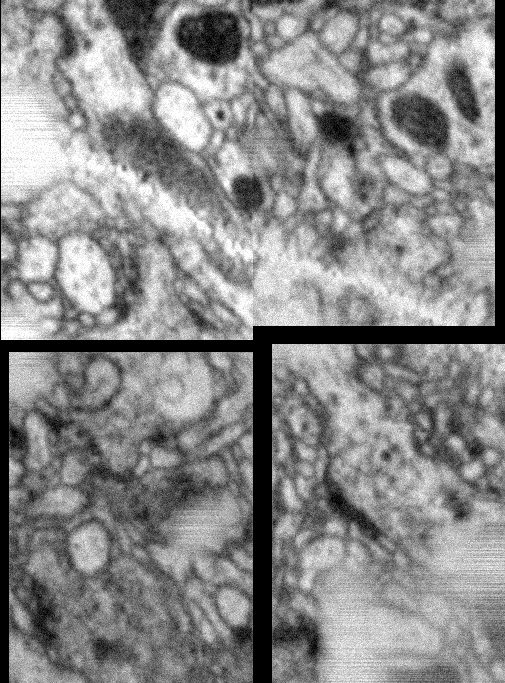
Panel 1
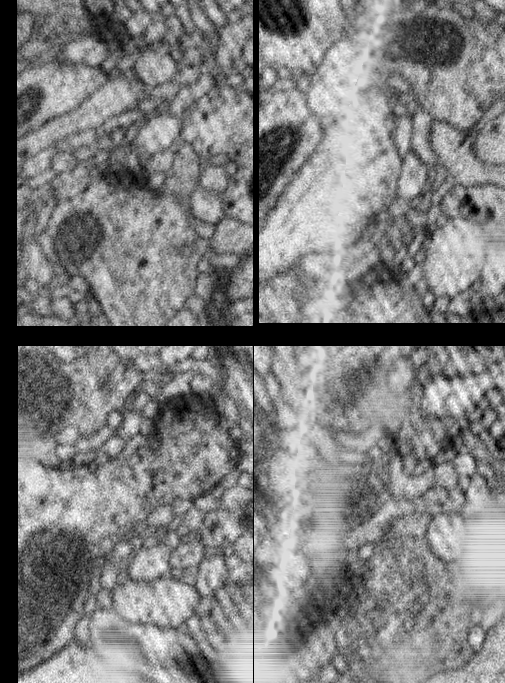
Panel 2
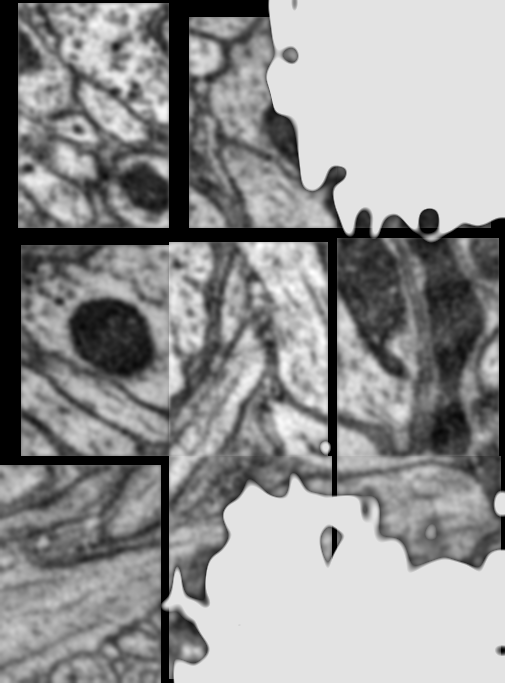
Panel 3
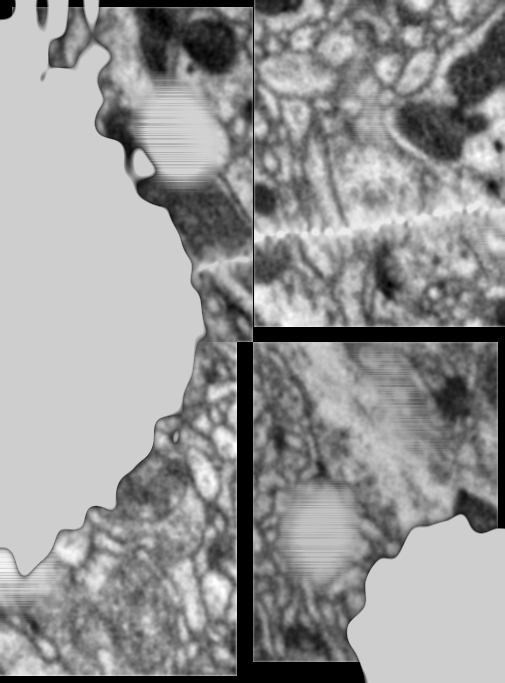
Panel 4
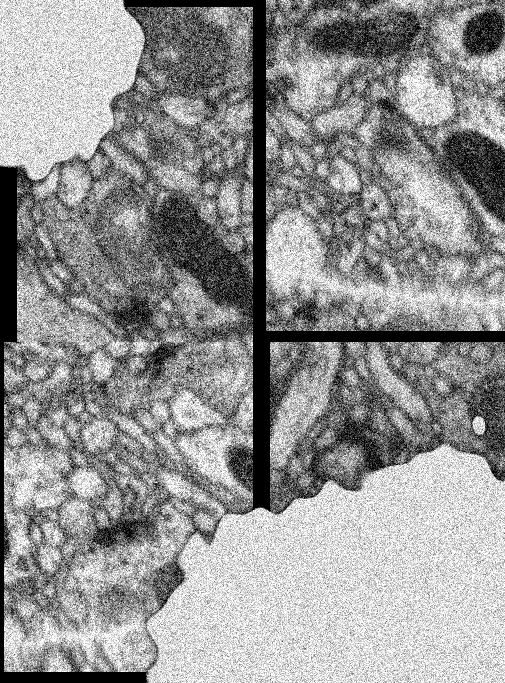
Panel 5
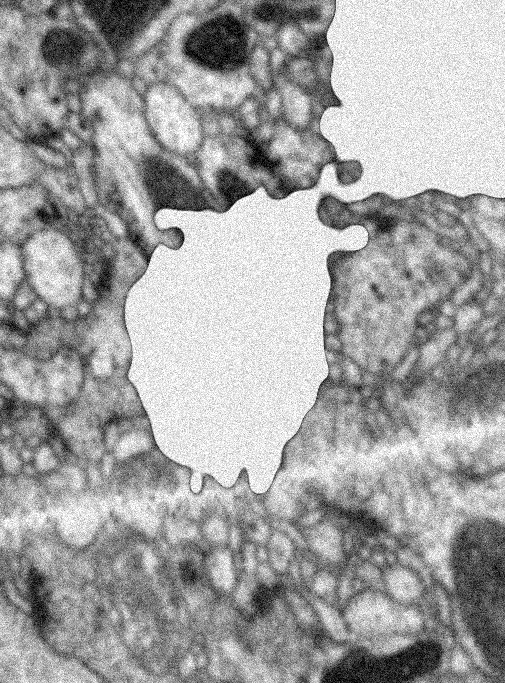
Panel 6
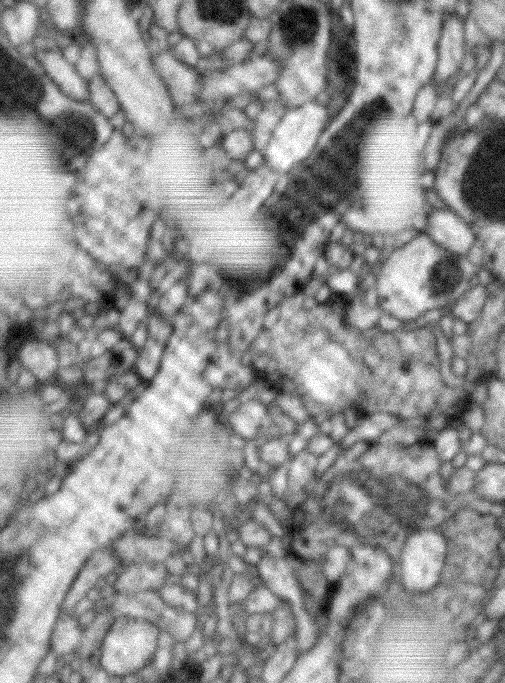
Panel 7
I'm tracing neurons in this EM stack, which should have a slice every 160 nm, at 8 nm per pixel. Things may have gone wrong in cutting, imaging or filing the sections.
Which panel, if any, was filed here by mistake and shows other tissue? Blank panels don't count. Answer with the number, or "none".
3

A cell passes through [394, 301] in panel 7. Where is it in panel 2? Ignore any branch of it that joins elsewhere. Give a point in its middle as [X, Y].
[457, 255]

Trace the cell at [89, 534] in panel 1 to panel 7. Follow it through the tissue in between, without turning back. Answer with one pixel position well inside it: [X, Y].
[421, 565]

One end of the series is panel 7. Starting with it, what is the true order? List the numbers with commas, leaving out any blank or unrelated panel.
7, 4, 1, 6, 2, 5

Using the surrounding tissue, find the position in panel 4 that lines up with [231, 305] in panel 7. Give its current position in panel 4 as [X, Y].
[284, 289]

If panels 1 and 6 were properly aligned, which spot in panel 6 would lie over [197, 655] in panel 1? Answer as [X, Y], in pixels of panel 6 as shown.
[191, 638]

